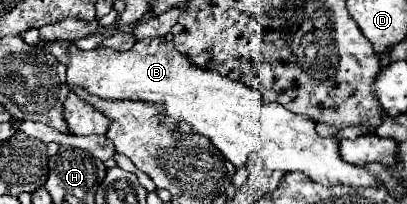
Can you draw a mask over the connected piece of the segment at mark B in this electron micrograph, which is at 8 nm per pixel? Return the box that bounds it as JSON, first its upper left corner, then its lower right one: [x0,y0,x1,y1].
[44,37,378,187]

